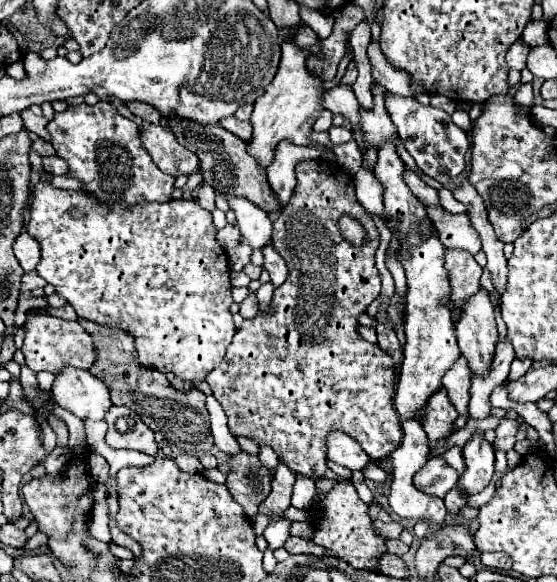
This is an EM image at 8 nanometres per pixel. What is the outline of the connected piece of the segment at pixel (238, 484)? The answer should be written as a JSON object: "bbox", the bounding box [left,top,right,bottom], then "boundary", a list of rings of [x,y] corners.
{"bbox":[227,450,271,518],"boundary":[[[241,450],[229,456],[227,488],[231,496],[243,506],[245,514],[253,518],[259,504],[271,492],[271,472],[261,464],[257,454]]]}

